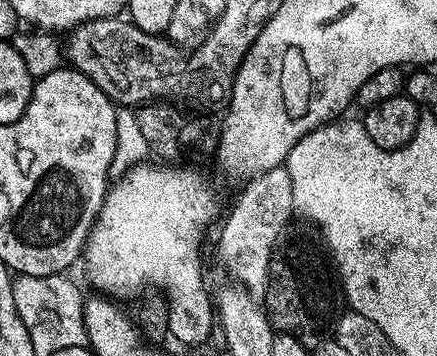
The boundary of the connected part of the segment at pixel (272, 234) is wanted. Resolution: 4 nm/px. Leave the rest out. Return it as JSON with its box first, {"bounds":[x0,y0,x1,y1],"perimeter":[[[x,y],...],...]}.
{"bounds":[219,167,295,299],"perimeter":[[[283,167],[266,169],[263,173],[254,174],[244,185],[247,186],[240,191],[239,198],[236,199],[235,206],[232,207],[231,214],[228,215],[227,222],[224,223],[223,230],[219,233],[219,257],[223,260],[224,267],[239,280],[236,282],[242,288],[246,289],[252,297],[262,299],[267,294],[271,252],[281,235],[281,231],[293,217],[295,207],[293,203],[293,187],[289,183],[286,168]]]}

